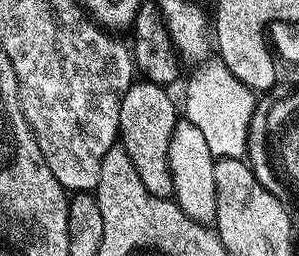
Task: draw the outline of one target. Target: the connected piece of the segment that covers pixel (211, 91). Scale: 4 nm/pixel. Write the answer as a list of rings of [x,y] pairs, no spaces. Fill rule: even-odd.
[[[211,58],[200,64],[195,72],[186,88],[183,117],[204,135],[213,157],[241,159],[246,153],[247,134],[258,101],[254,90],[236,79],[221,60]]]

